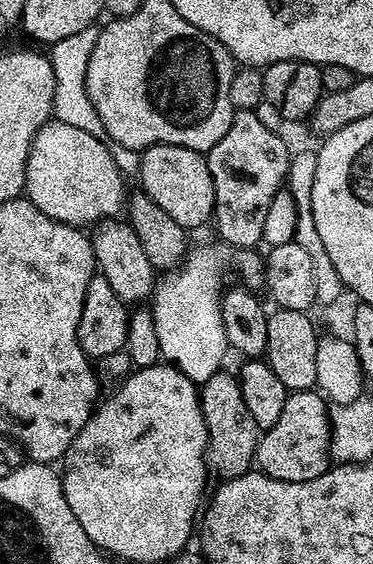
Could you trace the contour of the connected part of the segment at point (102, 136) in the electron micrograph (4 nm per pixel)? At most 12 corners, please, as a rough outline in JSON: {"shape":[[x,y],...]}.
{"shape":[[98,24],[54,42],[54,120],[107,145],[117,167],[138,174],[138,149],[111,139],[87,90]]}

